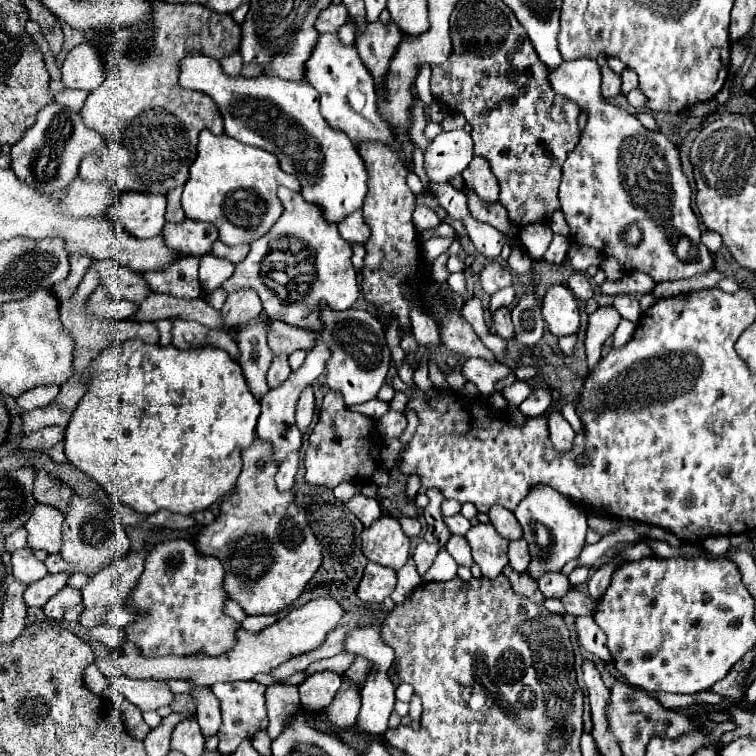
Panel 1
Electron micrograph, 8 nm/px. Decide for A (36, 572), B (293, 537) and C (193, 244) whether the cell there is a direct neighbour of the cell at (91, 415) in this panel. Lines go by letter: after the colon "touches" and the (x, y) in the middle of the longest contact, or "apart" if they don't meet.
A: apart
B: touches (238, 473)
C: apart

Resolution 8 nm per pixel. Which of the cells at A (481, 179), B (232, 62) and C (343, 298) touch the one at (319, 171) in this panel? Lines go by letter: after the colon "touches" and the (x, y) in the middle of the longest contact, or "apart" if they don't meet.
A: apart
B: touches (224, 73)
C: touches (319, 205)

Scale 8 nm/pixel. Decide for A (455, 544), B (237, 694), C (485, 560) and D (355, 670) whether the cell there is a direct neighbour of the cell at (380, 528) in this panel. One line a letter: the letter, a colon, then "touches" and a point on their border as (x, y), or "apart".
A: apart
B: apart
C: apart
D: apart

